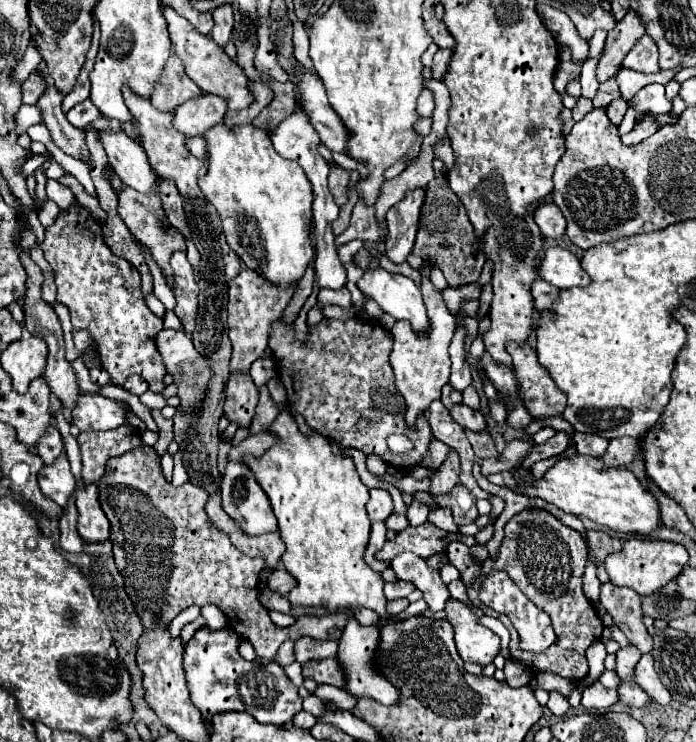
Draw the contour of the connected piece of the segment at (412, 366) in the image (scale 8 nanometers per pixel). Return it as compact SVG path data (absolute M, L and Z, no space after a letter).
M425 259L423 265L419 267L421 273L421 291L423 291L423 301L427 307L427 317L431 321L429 331L427 333L417 333L411 329L411 325L407 321L397 321L391 327L391 333L395 337L393 343L393 351L389 355L389 365L395 373L395 385L401 391L405 403L407 403L407 413L405 419L407 423L415 423L417 415L427 411L427 407L431 405L433 399L441 397L441 387L445 383L449 383L449 346L451 339L453 339L453 331L457 327L457 319L453 317L453 313L447 309L443 297L441 297L441 289L433 287L433 283L429 281L431 269L435 267L435 263L431 259Z

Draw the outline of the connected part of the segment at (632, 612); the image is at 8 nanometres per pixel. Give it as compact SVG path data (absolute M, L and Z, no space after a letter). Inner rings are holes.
M613 583L601 585L601 603L613 617L615 625L625 633L625 637L641 649L641 653L651 653L653 639L643 625L641 599L631 589L615 587Z

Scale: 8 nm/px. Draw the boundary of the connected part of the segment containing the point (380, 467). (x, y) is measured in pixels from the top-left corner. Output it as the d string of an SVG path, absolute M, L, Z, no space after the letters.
M367 455L367 471L375 477L381 477L387 473L387 465L377 459L377 455Z

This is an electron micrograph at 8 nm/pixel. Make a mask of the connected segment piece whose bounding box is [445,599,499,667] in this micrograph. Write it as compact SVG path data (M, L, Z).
M449 599L445 611L455 629L455 645L461 659L481 667L493 663L499 655L499 637L491 629L481 627L471 609L461 601Z

